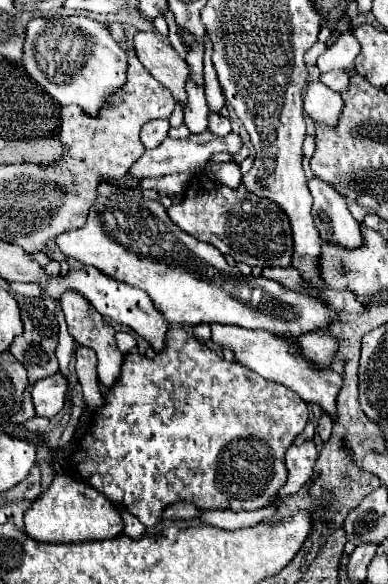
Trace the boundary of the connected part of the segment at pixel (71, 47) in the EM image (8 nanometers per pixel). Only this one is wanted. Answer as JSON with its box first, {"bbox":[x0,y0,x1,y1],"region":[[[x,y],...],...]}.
{"bbox":[24,17,126,115],"region":[[[36,17],[26,25],[24,67],[28,75],[60,105],[76,103],[88,115],[96,115],[98,109],[106,103],[106,97],[126,83],[126,65],[126,55],[110,37],[106,25],[96,23],[88,17]]]}

